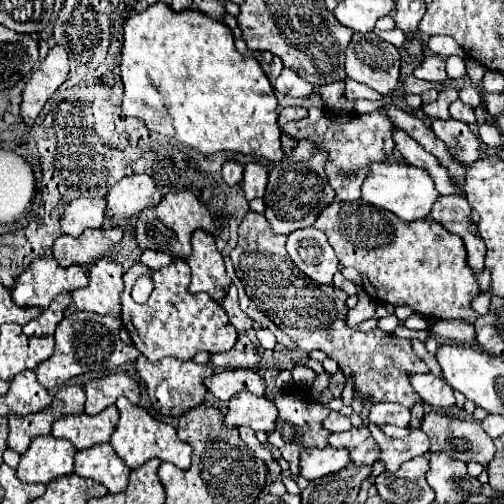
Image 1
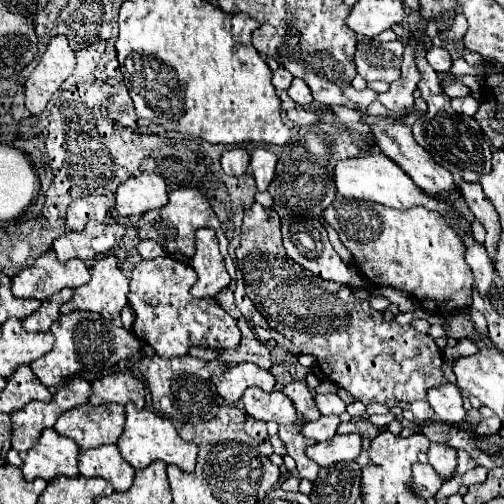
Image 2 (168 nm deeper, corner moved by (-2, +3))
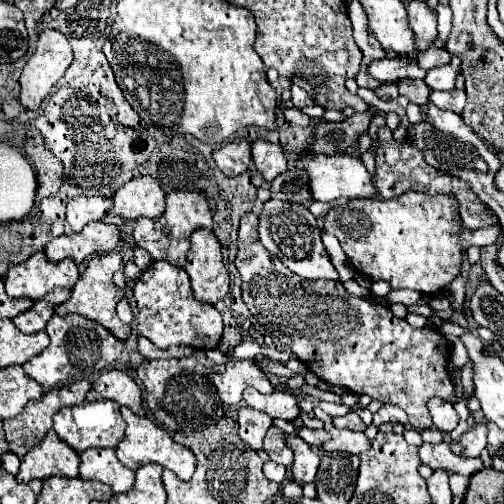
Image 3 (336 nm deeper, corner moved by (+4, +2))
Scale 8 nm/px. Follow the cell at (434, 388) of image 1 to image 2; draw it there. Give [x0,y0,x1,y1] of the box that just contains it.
[428,384,466,424]

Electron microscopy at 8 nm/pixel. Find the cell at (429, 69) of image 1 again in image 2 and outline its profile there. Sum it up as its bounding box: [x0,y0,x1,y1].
[426,48,452,72]

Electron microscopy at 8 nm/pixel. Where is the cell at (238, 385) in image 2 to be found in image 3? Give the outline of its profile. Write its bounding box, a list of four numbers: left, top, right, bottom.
[210,359,272,405]

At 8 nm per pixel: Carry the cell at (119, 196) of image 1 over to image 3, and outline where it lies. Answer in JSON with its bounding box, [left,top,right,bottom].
[112,177,164,221]

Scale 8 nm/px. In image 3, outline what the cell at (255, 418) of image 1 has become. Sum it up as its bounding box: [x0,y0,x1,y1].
[244,387,300,421]

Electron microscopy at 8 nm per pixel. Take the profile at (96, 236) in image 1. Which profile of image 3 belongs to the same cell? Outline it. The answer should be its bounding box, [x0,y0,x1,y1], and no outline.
[44,221,120,263]

